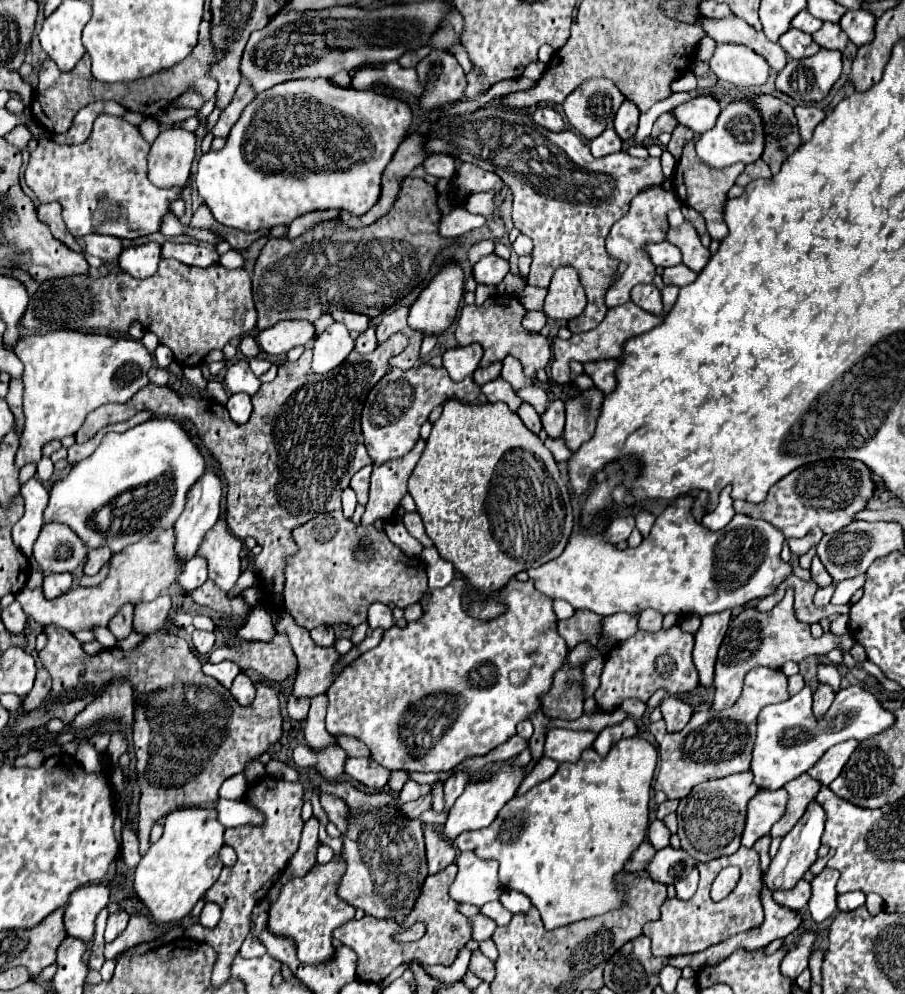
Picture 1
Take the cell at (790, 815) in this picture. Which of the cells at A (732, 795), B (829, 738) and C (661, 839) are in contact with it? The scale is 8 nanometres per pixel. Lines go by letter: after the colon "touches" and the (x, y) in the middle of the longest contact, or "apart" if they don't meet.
A: apart
B: touches (795, 778)
C: apart

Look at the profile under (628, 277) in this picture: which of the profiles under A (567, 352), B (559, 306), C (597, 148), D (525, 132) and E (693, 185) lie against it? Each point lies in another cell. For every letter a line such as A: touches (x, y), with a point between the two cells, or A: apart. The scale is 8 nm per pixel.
A: touches (619, 305)
B: apart
C: apart
D: touches (620, 218)
E: touches (676, 196)

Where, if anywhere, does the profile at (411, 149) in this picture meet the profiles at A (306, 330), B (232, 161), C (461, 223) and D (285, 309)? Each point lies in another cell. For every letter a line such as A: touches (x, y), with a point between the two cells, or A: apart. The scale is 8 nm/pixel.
A: apart
B: touches (380, 181)
C: apart
D: touches (381, 215)

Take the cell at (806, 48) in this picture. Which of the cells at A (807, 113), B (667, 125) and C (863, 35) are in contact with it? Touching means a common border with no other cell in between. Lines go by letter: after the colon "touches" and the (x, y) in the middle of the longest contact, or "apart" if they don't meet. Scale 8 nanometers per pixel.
A: apart
B: apart
C: apart

